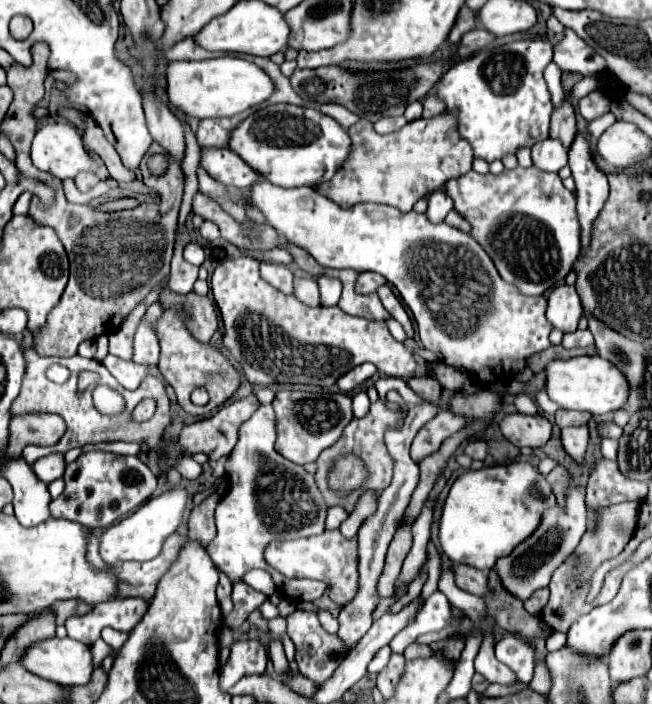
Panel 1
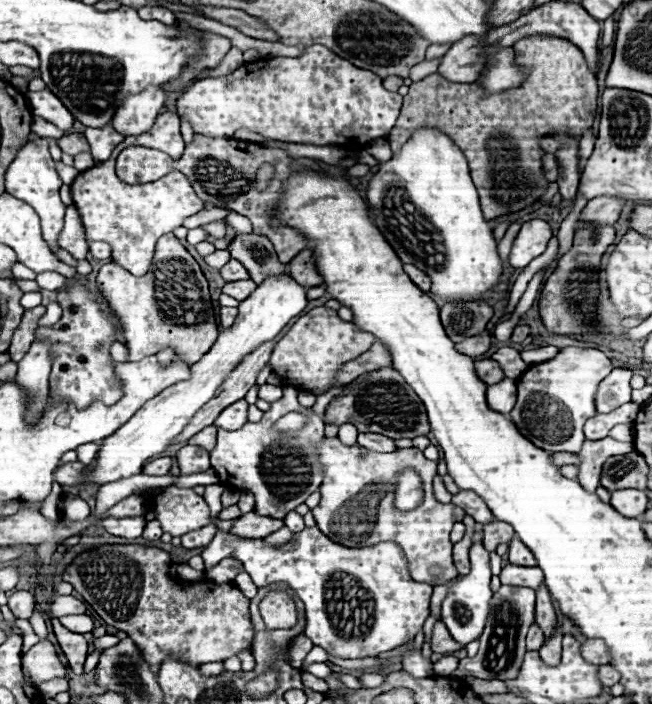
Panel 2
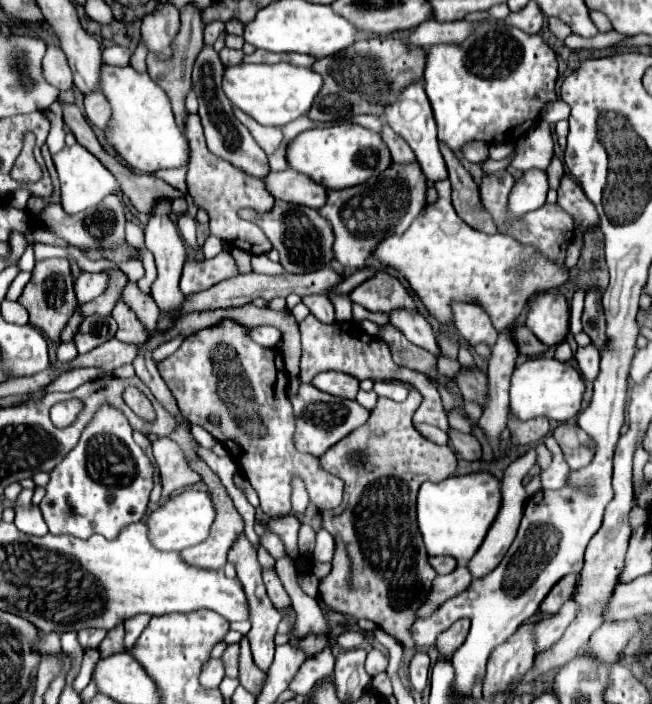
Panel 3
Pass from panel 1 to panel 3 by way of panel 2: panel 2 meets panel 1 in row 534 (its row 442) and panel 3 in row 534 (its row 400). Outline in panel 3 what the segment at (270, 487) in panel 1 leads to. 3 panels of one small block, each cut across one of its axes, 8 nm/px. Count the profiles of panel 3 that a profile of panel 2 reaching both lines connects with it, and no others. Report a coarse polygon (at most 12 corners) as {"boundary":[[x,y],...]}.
{"boundary":[[294,514],[270,518],[268,528],[280,536],[286,556],[298,560],[298,530]]}

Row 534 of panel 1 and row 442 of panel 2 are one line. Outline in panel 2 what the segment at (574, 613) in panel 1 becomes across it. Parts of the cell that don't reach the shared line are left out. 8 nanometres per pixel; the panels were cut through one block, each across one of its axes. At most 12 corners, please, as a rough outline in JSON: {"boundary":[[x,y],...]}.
{"boundary":[[610,436],[582,444],[578,482],[596,492],[602,464],[634,450],[632,442]]}

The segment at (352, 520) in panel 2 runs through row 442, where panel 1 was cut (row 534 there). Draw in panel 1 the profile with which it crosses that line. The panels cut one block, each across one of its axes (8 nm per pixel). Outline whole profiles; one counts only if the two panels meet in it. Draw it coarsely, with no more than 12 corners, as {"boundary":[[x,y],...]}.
{"boundary":[[340,530],[270,544],[286,578],[326,582],[330,600],[358,592],[358,538]]}

